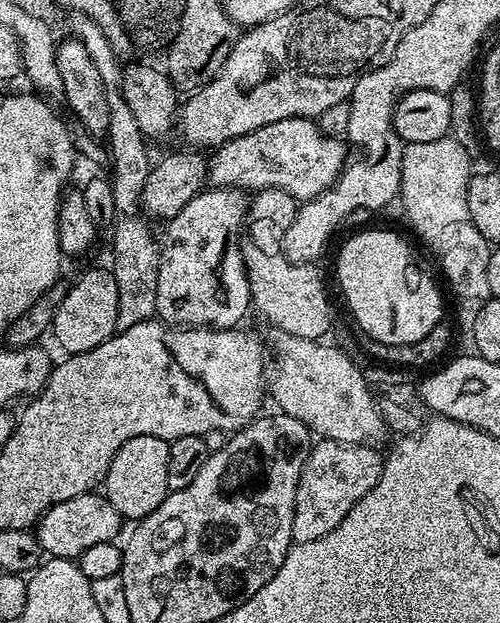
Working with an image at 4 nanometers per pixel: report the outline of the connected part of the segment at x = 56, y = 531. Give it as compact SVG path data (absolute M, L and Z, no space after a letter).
M88 493L50 507L38 521L37 534L39 544L48 556L78 560L89 549L93 549L93 545L116 542L120 538L119 523L121 524L121 516L107 500L106 494Z

